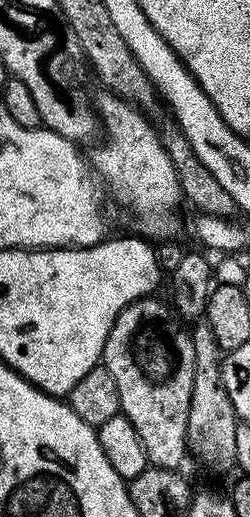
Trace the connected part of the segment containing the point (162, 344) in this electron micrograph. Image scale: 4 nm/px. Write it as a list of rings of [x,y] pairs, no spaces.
[[[146,296],[142,300],[132,302],[124,310],[120,310],[120,314],[116,318],[116,322],[112,322],[112,330],[108,334],[108,338],[104,342],[104,350],[102,351],[101,363],[108,370],[108,374],[112,374],[112,378],[116,378],[116,386],[120,390],[120,406],[122,407],[121,415],[128,418],[128,422],[132,422],[132,426],[136,426],[136,434],[140,434],[140,442],[146,451],[146,459],[155,468],[172,468],[181,469],[182,463],[188,459],[188,449],[186,443],[186,431],[188,430],[188,414],[189,403],[192,402],[193,375],[196,374],[196,352],[193,349],[193,338],[191,333],[184,327],[181,319],[175,318],[176,313],[165,299],[158,300],[154,296]]]

